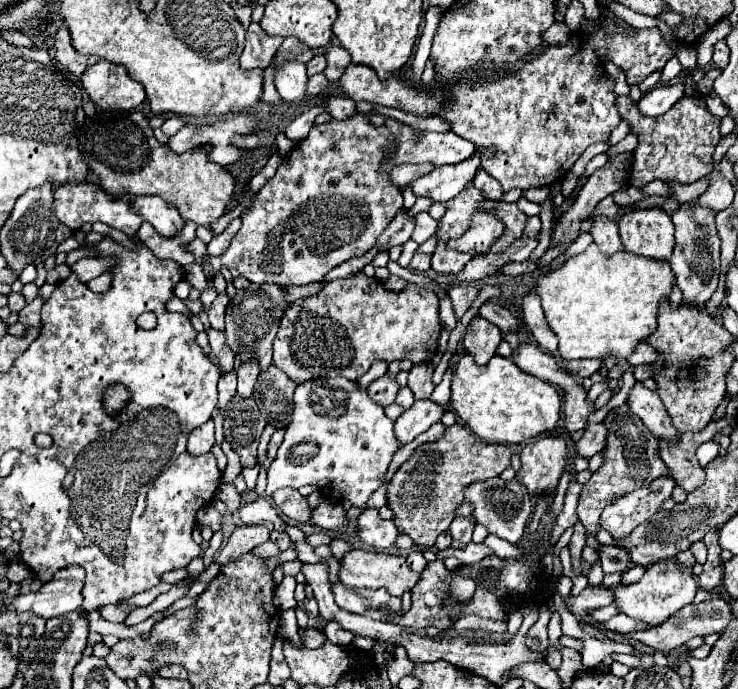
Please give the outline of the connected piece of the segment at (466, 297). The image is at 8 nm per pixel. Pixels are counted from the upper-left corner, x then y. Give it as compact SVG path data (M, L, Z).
M464 283L464 285L450 287L450 299L452 299L452 305L454 305L456 317L462 317L468 311L468 307L476 299L476 295L478 295L478 289L474 285Z

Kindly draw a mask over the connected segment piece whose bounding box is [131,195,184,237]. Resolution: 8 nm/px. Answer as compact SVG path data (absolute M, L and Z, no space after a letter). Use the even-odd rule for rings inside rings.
M158 196L134 197L131 209L142 219L150 221L152 227L164 237L174 237L184 227L184 219L180 217L180 213Z

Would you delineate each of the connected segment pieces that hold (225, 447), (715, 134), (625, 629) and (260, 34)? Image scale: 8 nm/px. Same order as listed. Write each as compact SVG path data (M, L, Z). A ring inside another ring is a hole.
M224 440L221 445L223 452L227 457L227 467L224 470L222 475L222 483L230 483L232 484L233 480L238 476L238 474L242 470L241 462L239 456L233 451L230 443Z
M702 95L682 97L668 113L660 117L644 117L630 97L618 97L616 105L622 119L628 121L630 129L638 135L638 147L634 151L630 169L630 185L644 187L654 179L676 179L680 183L694 183L712 173L712 157L720 141L720 119L708 111Z
M618 613L616 617L612 617L612 619L608 619L608 621L604 623L604 629L616 631L616 633L630 633L630 631L636 631L636 629L646 629L646 627L648 627L648 625L638 623L638 621L632 621L630 617L626 617L626 615L622 615L622 613Z
M252 23L246 29L246 47L240 55L240 67L242 69L266 69L276 55L276 51L282 45L282 37L272 37L268 35L260 23Z

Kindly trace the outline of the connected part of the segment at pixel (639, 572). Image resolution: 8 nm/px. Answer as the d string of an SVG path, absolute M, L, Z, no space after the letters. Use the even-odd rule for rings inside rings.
M632 565L628 571L624 571L624 579L622 579L622 583L624 585L632 585L632 583L636 583L642 575L644 575L644 567L640 567L640 565Z

